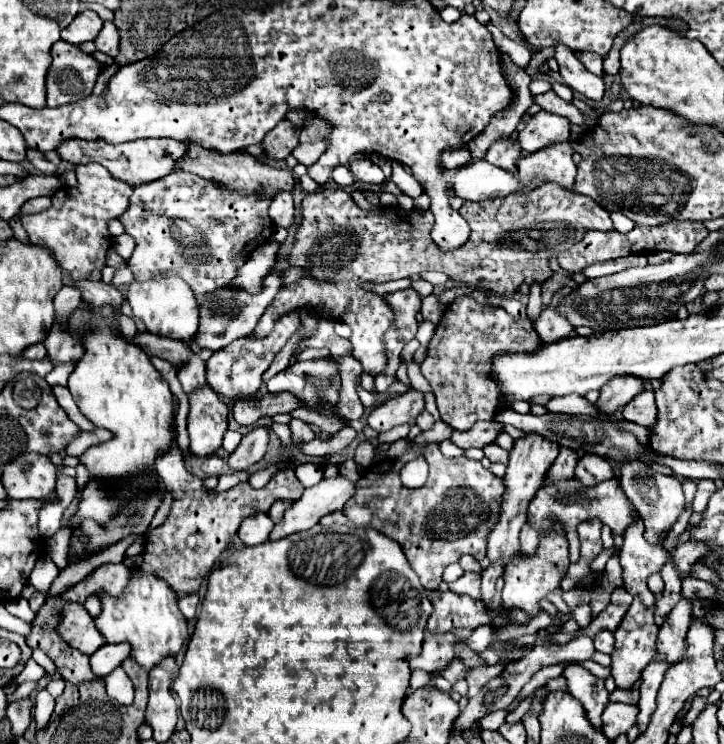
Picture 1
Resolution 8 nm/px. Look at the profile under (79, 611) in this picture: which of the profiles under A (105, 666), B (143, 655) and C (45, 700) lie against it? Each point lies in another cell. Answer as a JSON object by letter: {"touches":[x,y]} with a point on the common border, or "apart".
{"A":{"touches":[96,649]},"B":{"touches":[98,630]},"C":"apart"}

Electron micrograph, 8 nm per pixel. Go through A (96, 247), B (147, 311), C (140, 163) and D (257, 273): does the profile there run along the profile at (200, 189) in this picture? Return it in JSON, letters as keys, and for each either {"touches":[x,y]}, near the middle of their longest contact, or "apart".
{"A":{"touches":[128,205]},"B":{"touches":[177,275]},"C":{"touches":[155,181]},"D":{"touches":[245,260]}}

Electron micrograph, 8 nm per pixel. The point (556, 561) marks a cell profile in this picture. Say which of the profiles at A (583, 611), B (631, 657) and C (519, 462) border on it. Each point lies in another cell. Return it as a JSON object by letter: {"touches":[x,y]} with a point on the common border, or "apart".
{"A":"apart","B":"apart","C":{"touches":[512,557]}}

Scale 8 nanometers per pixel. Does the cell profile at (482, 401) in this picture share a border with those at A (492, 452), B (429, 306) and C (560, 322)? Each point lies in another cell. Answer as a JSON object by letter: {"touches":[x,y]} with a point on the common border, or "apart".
{"A":"apart","B":{"touches":[441,316]},"C":{"touches":[536,331]}}

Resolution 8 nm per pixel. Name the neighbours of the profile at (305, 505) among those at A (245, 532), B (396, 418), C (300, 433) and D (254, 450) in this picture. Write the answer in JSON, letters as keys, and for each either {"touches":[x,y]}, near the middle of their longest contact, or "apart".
{"A":{"touches":[270,531]},"B":"apart","C":"apart","D":"apart"}

